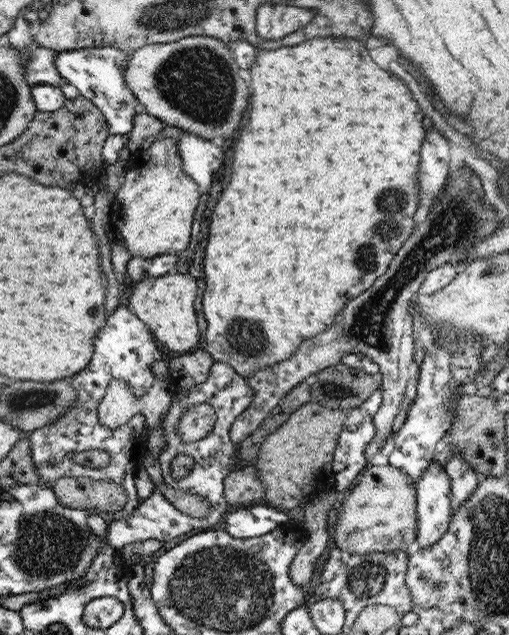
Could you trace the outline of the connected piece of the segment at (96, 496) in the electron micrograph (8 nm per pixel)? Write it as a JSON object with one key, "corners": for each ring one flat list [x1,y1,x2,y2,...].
{"corners":[[69,476,55,478,55,491,62,497,65,507,79,508,83,510,99,510,100,512,119,512,127,504,128,493,123,486,113,481,95,481,85,476]]}

